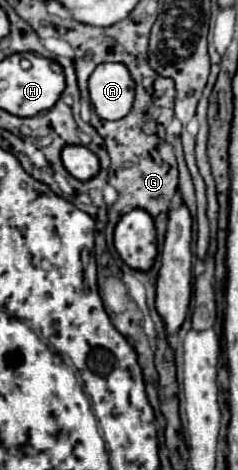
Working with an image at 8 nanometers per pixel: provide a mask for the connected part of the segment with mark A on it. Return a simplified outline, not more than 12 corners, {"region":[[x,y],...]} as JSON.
{"region":[[100,64],[88,88],[102,120],[130,112],[136,82],[124,64]]}

